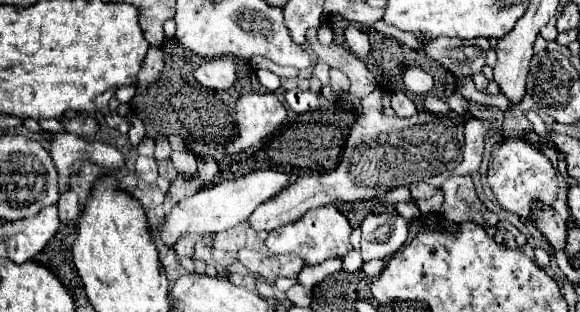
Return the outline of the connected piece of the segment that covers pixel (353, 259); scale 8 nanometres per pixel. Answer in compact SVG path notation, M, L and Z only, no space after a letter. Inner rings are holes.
M353 249L347 257L343 257L343 269L345 271L359 271L363 267L363 257L361 257L361 251L359 249Z

